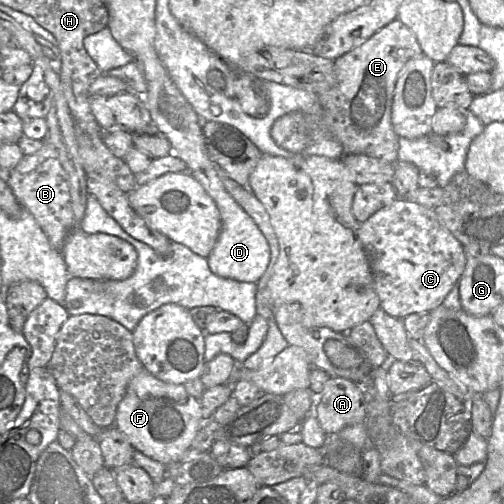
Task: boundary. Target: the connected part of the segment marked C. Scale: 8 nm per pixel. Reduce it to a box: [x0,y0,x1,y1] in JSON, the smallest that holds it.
[359,198,467,319]

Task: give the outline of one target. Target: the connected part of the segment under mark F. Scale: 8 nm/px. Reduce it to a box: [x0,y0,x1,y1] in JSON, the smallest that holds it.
[114,369,203,465]

